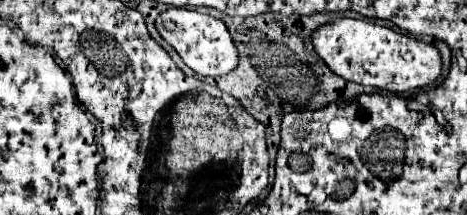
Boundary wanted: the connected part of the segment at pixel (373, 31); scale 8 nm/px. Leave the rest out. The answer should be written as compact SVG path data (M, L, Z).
M341 18L313 32L311 42L325 64L343 80L379 88L391 94L413 92L429 86L441 74L441 54L433 44L395 32L367 20Z

